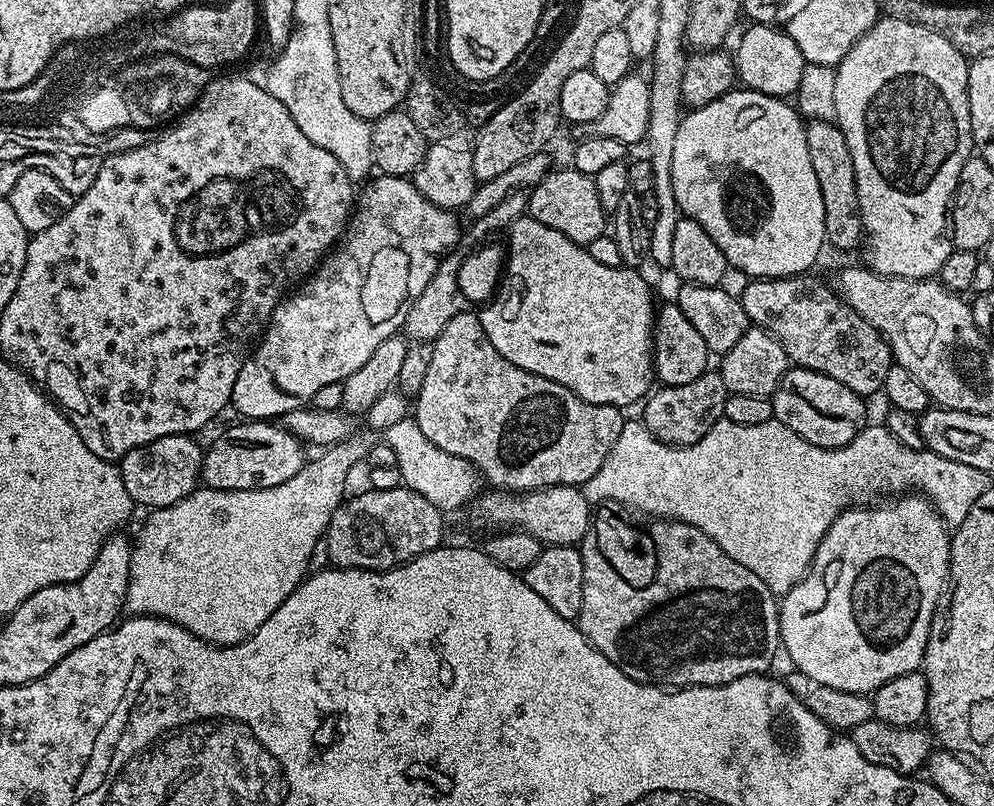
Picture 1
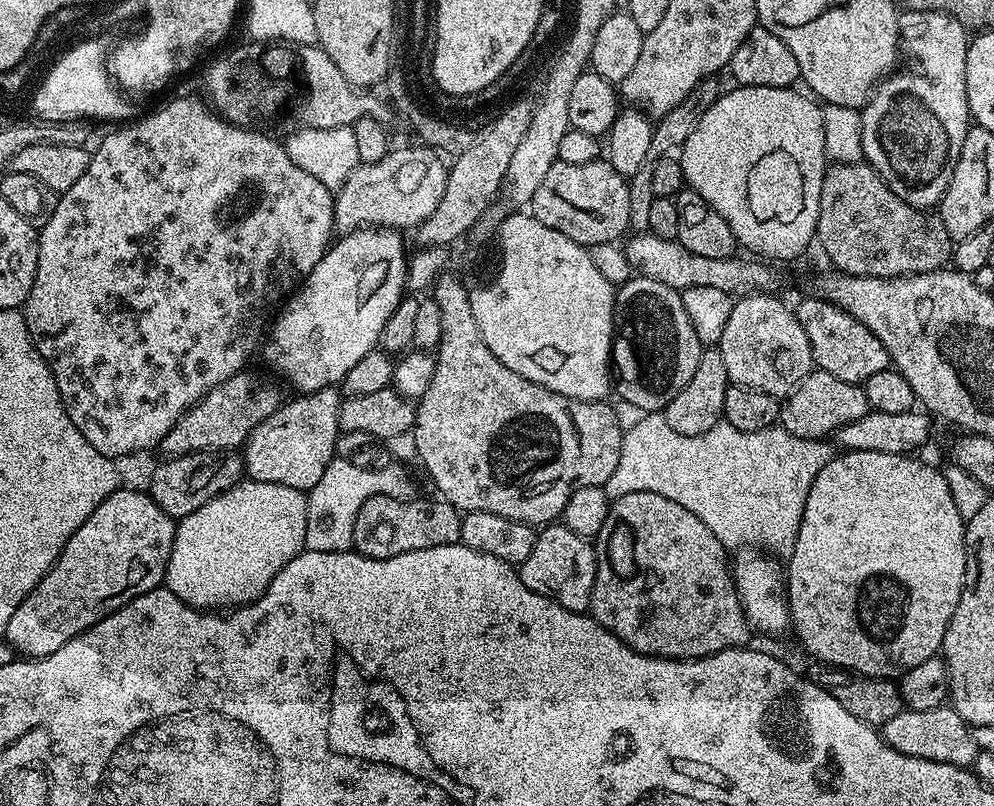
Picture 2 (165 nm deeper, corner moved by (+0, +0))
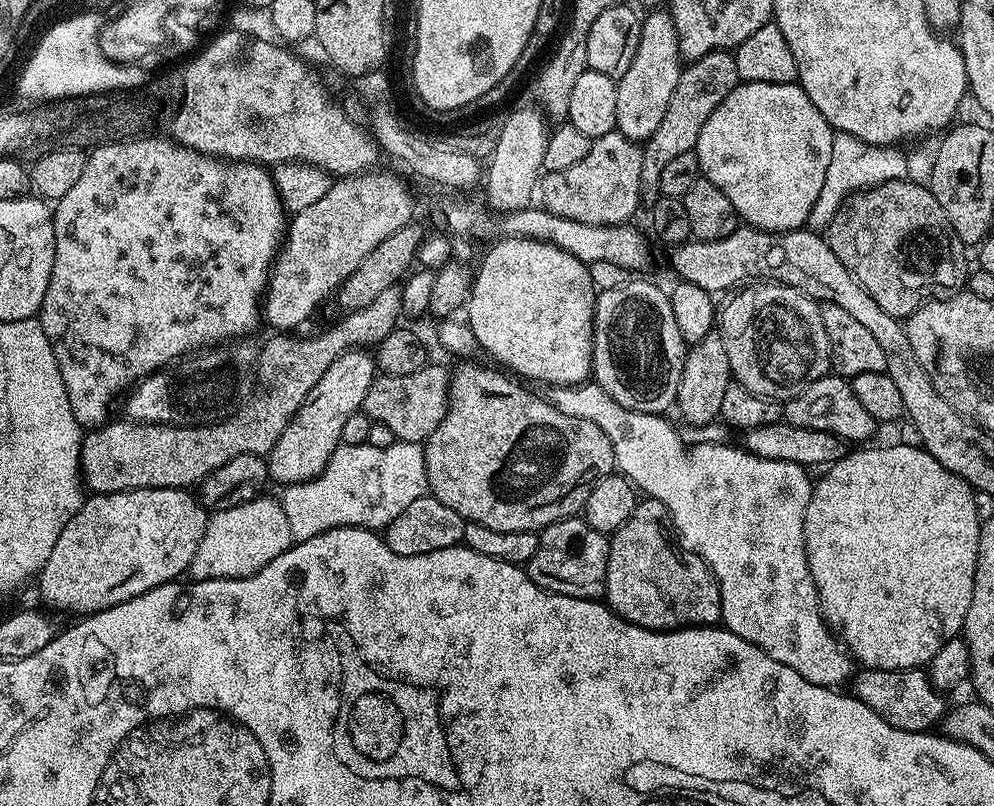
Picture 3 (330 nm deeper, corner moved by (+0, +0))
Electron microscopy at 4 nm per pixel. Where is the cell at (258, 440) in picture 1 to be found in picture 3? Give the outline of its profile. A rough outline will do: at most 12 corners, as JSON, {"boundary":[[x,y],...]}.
{"boundary":[[373,353],[342,354],[318,378],[268,453],[280,486],[330,462],[342,425],[378,372]]}

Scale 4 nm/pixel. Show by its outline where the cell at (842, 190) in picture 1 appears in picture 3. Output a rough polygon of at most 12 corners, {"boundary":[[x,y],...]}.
{"boundary":[[931,187],[857,192],[838,262],[907,318],[965,287],[966,245]]}

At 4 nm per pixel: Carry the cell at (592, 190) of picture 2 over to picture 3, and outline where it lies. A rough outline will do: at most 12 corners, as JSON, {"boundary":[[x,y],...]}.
{"boundary":[[618,131],[544,172],[539,203],[562,218],[623,224],[642,204],[644,149]]}

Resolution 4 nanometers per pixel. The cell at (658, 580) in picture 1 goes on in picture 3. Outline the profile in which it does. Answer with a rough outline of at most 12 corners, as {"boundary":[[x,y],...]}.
{"boundary":[[641,499],[608,541],[604,596],[655,632],[721,623],[720,587]]}

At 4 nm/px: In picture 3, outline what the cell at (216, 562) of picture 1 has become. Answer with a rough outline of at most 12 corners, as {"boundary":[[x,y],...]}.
{"boundary":[[271,495],[208,517],[192,580],[246,578],[294,541]]}

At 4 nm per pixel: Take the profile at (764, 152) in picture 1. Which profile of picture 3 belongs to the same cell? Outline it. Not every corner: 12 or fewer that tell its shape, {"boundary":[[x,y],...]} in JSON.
{"boundary":[[739,83],[694,149],[745,225],[794,232],[834,129],[799,83]]}

